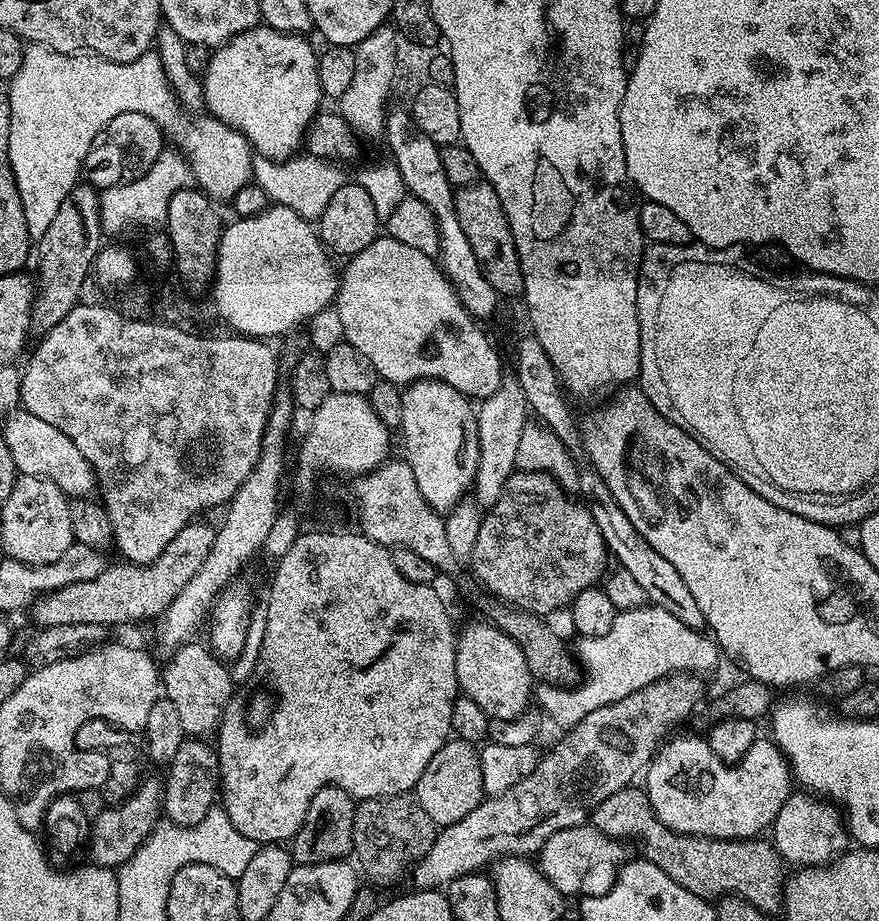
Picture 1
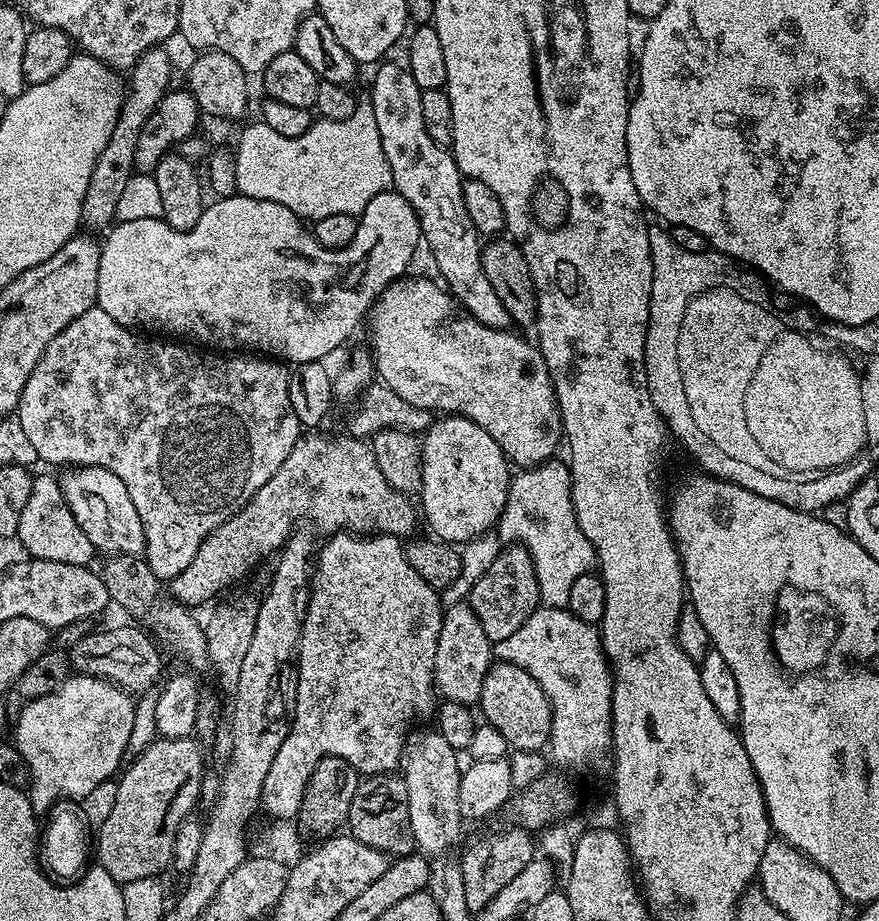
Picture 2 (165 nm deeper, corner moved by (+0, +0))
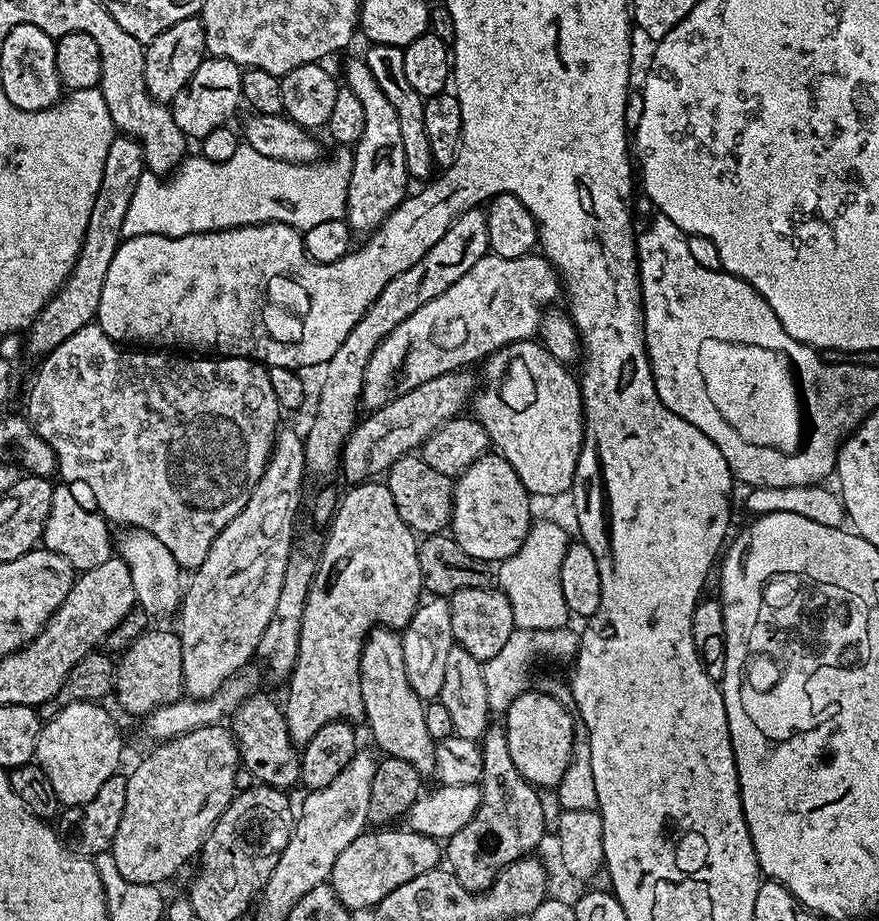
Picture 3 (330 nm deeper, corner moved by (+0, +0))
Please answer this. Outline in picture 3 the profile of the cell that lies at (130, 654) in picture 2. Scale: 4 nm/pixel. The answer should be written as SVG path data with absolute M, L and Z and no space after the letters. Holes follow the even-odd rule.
M146 631L119 653L114 677L114 697L116 696L117 702L130 715L147 717L155 708L160 708L163 704L173 704L181 699L183 692L182 642L175 631Z

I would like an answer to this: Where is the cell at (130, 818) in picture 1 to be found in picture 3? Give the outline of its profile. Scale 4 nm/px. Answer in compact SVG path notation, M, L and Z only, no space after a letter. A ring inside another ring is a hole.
M223 723L207 724L172 740L157 743L155 747L132 773L127 773L126 806L123 807L122 820L114 835L110 854L126 882L160 886L191 856L193 859L199 853L211 828L238 792L236 771L239 773L242 765L236 737L232 735L231 727Z

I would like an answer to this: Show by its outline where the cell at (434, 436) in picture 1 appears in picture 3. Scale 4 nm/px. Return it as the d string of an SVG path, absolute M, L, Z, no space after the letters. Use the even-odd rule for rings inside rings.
M485 454L477 458L462 475L455 477L452 489L452 519L450 521L450 535L452 539L470 554L470 558L485 562L499 562L510 558L522 546L529 528L534 523L530 493L524 489L514 466L506 462L499 454Z

